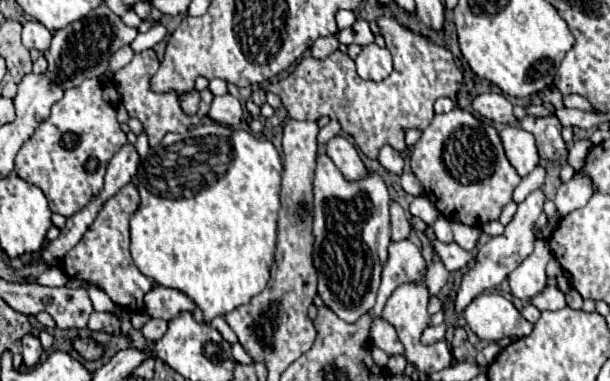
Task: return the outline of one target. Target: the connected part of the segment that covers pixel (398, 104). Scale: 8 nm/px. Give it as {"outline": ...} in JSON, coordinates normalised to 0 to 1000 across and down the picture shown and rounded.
{"outline":[[[621,45],[618,66],[625,76],[625,92],[644,144],[644,192],[628,207],[625,218],[615,213],[595,213],[589,197],[579,155],[569,139],[549,134],[533,155],[516,155],[516,150],[497,150],[487,165],[484,192],[477,192],[474,202],[454,213],[451,223],[444,218],[438,234],[425,234],[411,249],[415,270],[431,276],[434,270],[434,244],[444,239],[451,249],[461,255],[464,281],[470,286],[474,307],[480,312],[510,312],[520,318],[530,302],[539,302],[543,312],[552,312],[559,323],[562,349],[575,354],[582,365],[582,375],[589,381],[589,391],[605,412],[605,417],[618,417],[618,402],[625,391],[625,381],[641,381],[651,396],[657,396],[661,407],[670,402],[667,381],[664,381],[664,344],[667,339],[697,339],[707,312],[710,312],[710,270],[720,255],[736,255],[739,265],[746,265],[749,239],[759,223],[759,192],[752,186],[752,176],[746,171],[746,150],[736,129],[713,118],[703,97],[693,97],[687,87],[677,87],[674,76],[661,71],[657,60],[651,60],[641,45]]]}

